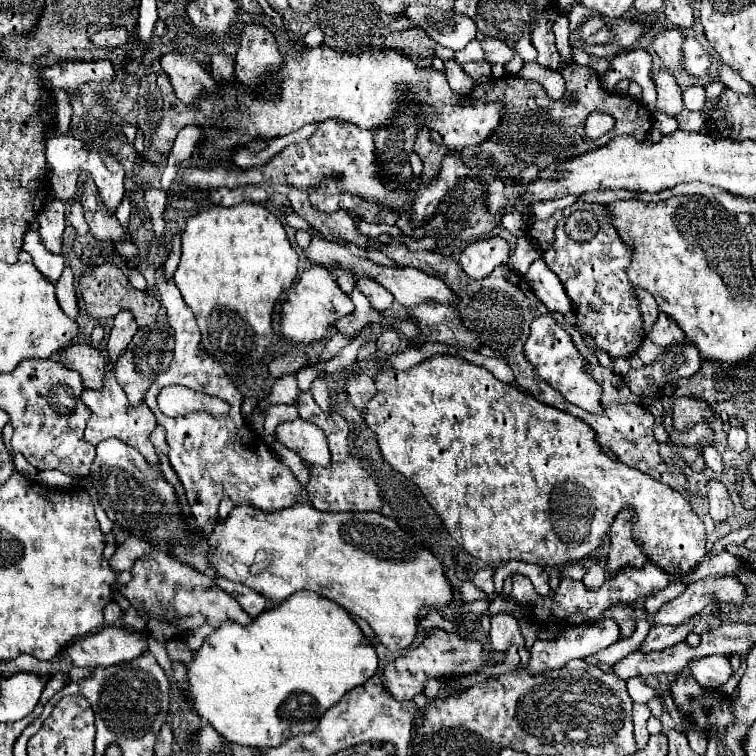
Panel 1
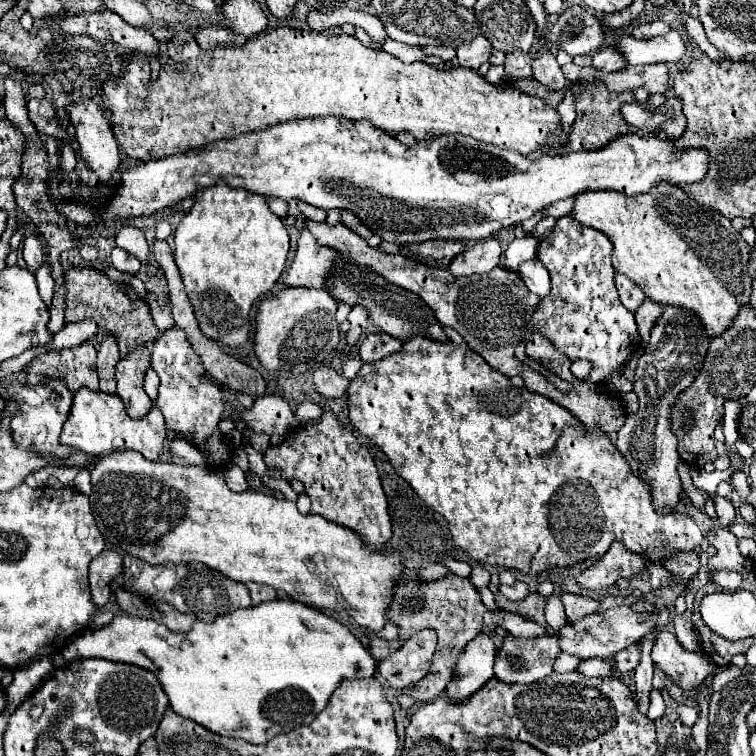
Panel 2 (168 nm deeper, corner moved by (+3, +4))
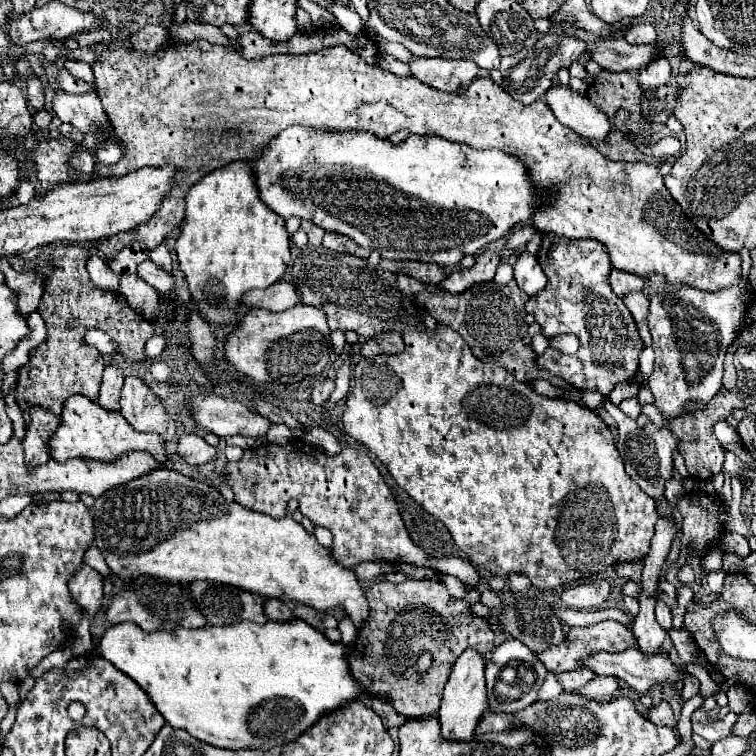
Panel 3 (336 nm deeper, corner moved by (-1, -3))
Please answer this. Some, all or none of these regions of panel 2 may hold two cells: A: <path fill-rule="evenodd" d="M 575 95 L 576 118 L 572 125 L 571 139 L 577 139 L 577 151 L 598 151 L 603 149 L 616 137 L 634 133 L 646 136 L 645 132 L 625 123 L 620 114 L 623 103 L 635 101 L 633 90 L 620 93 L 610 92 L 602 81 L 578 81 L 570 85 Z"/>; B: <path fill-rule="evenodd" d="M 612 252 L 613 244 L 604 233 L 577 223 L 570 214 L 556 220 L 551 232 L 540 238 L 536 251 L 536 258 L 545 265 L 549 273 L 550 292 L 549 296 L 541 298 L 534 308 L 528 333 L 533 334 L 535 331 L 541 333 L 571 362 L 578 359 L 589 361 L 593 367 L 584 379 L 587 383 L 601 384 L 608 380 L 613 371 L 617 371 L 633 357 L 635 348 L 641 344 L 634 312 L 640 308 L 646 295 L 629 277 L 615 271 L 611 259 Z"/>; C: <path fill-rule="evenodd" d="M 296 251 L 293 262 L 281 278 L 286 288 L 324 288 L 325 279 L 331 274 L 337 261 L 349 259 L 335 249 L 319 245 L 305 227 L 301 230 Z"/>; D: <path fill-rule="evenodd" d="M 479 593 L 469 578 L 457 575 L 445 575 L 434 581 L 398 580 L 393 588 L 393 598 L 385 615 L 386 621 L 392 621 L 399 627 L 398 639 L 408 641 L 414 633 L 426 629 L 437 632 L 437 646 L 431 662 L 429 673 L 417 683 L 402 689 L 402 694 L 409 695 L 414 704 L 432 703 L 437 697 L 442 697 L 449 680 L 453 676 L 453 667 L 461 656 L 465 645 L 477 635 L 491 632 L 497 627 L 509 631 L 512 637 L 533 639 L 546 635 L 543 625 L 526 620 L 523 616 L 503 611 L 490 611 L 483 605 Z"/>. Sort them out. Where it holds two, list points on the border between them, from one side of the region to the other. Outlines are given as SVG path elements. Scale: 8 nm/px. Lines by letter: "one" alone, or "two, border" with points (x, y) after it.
A: one
B: two, border (616, 272), (614, 274), (614, 287), (618, 298), (633, 312)
C: one
D: one

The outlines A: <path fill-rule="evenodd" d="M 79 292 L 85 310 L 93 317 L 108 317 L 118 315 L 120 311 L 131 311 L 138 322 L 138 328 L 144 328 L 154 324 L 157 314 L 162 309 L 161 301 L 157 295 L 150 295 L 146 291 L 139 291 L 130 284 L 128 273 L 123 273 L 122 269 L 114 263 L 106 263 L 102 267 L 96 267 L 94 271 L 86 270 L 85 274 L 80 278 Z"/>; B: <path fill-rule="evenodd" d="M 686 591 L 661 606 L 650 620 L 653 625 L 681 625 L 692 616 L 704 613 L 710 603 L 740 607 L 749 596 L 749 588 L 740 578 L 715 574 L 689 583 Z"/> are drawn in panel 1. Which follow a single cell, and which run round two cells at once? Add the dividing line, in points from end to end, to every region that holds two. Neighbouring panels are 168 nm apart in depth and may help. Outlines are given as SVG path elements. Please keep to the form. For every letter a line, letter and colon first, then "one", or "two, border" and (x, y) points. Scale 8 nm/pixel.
A: one
B: one

